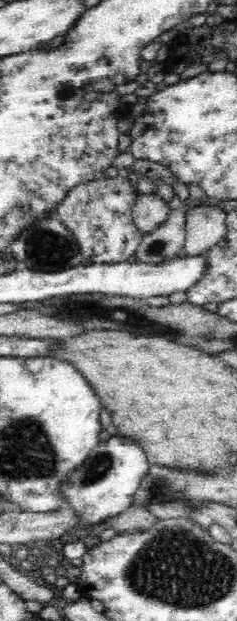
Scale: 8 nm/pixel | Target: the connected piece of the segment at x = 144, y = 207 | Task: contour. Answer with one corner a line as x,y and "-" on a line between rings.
141,194
133,208
133,218
139,226
141,234
155,232
167,218
171,206
161,194

